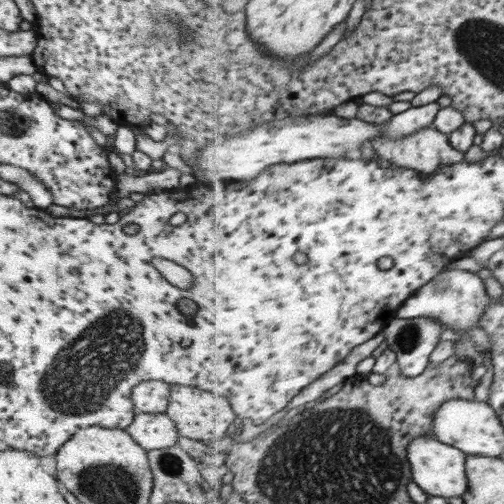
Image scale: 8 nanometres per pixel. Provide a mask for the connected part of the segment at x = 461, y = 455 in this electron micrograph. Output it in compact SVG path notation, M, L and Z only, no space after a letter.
M430 435L415 438L410 444L413 481L431 496L442 496L445 499L466 496L472 490L471 476L468 475L468 455L460 447L449 445Z

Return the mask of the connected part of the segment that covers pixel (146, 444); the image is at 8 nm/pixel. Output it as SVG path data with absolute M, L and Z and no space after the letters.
M136 412L133 421L125 428L128 434L147 452L150 450L160 450L177 444L179 432L174 421L164 413L140 413Z

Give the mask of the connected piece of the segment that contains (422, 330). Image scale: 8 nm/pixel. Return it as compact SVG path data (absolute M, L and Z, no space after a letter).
M396 317L383 330L391 349L399 356L397 368L409 377L420 376L442 340L444 326L433 318Z

